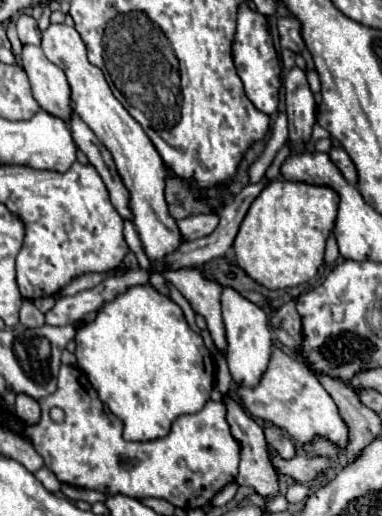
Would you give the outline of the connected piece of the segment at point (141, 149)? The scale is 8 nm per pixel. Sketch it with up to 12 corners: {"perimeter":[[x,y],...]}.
{"perimeter":[[76,28],[42,50],[74,110],[112,154],[150,262],[184,242],[152,140],[88,62]]}

